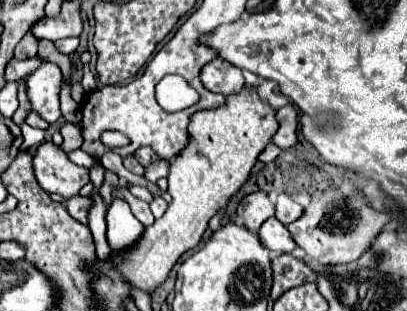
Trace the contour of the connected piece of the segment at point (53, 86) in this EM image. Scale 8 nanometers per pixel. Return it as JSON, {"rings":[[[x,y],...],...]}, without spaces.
{"rings":[[[42,64],[36,72],[26,78],[26,94],[32,104],[32,110],[38,112],[44,120],[56,122],[60,112],[60,82],[62,72],[56,64]]]}

